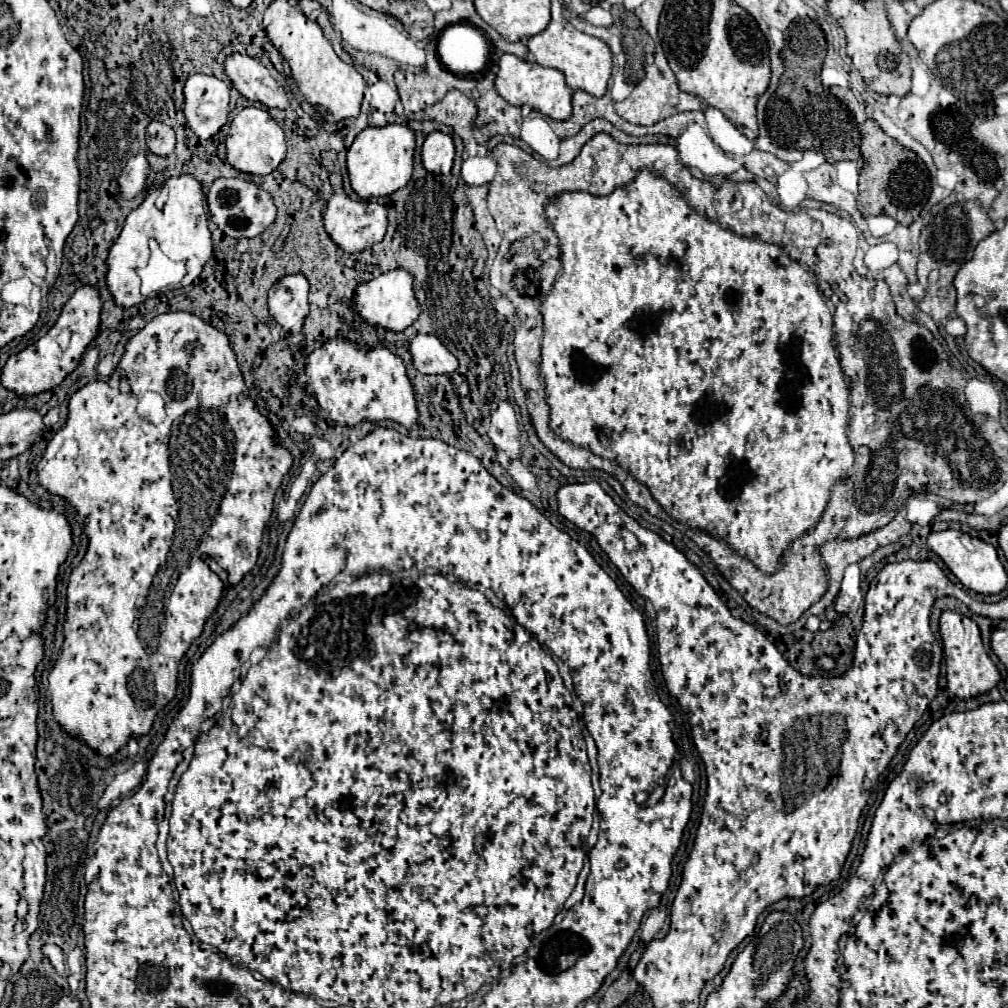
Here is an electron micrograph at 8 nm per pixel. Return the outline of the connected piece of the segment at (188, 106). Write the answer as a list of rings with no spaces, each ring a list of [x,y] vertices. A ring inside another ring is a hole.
[[[191,74],[185,82],[183,114],[189,128],[201,138],[215,136],[229,116],[229,90],[231,86],[215,76]]]

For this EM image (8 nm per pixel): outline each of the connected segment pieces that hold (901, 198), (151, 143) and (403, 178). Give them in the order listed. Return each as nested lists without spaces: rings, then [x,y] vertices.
[[[833,88],[833,94],[853,112],[853,116],[859,124],[859,130],[861,130],[861,154],[865,160],[863,168],[861,168],[861,176],[859,176],[859,196],[857,196],[861,214],[863,216],[887,214],[903,226],[913,224],[931,194],[929,170],[927,170],[925,162],[913,150],[905,148],[897,140],[889,138],[881,128],[865,126],[865,122],[867,122],[865,106],[855,98],[855,94],[849,88]]]
[[[151,122],[147,126],[147,146],[157,156],[167,156],[175,148],[175,132],[163,122]]]
[[[387,124],[383,128],[365,128],[357,134],[355,142],[347,152],[347,170],[351,188],[361,198],[379,198],[389,196],[395,190],[407,186],[413,174],[413,160],[415,160],[415,132],[403,124]]]

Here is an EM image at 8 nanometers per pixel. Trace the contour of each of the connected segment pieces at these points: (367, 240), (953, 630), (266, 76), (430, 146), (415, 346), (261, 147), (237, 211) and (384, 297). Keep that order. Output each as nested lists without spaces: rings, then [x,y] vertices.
[[[341,192],[329,198],[323,222],[327,234],[337,246],[341,246],[345,252],[361,252],[383,240],[387,230],[387,208],[377,200],[351,200],[345,192]]]
[[[951,610],[943,612],[939,620],[939,634],[943,640],[943,654],[945,654],[945,664],[947,664],[947,682],[949,682],[947,686],[955,696],[967,700],[971,696],[985,694],[987,690],[997,686],[999,670],[991,662],[989,654],[985,652],[979,626],[969,616],[963,616]]]
[[[231,54],[225,60],[225,72],[231,78],[233,86],[247,100],[261,102],[269,108],[279,108],[279,110],[285,110],[289,106],[287,92],[257,58]]]
[[[431,132],[421,150],[423,166],[433,174],[451,174],[453,160],[455,160],[455,144],[449,134]]]
[[[417,334],[409,344],[413,364],[423,374],[453,374],[459,360],[433,334]]]
[[[249,106],[249,108],[243,108],[231,120],[231,128],[229,128],[229,136],[225,144],[227,144],[227,162],[233,168],[247,174],[255,174],[255,176],[265,176],[283,162],[287,140],[281,126],[269,116],[267,110]]]
[[[219,178],[213,182],[211,192],[207,196],[209,202],[209,214],[211,220],[217,224],[219,230],[223,230],[231,238],[255,238],[263,234],[265,228],[269,228],[275,222],[277,208],[273,204],[273,198],[269,192],[259,188],[253,182],[241,180],[241,178]]]
[[[395,268],[395,270],[389,270],[381,276],[377,276],[371,282],[361,284],[355,292],[355,310],[361,314],[361,318],[365,322],[383,326],[387,330],[401,332],[401,330],[409,328],[421,314],[421,306],[415,298],[415,290],[413,290],[413,274],[403,268]]]

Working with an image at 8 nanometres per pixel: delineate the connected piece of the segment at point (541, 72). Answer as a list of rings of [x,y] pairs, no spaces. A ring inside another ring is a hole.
[[[505,54],[499,60],[499,72],[497,72],[497,80],[495,80],[495,88],[497,92],[513,106],[531,106],[533,110],[553,118],[553,120],[567,120],[573,114],[573,90],[565,84],[565,76],[559,70],[553,68],[543,68],[535,62],[527,62],[521,60],[513,54]]]

